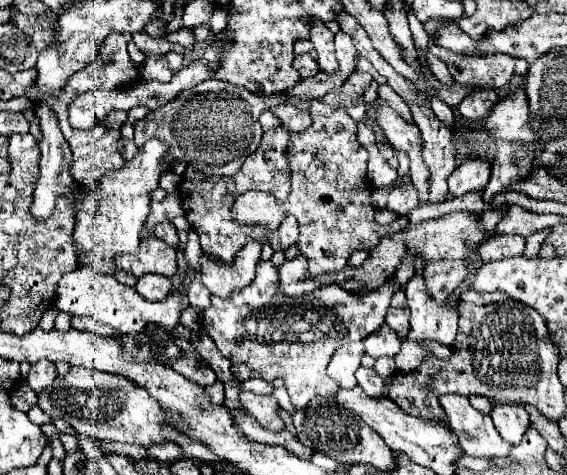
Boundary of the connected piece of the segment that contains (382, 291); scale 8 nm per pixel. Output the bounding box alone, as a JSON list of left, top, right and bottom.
[203,261,405,409]

